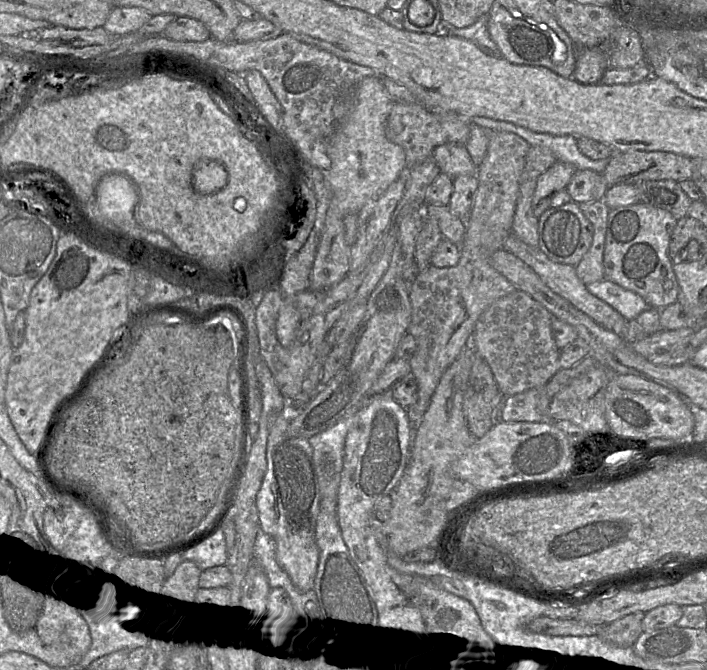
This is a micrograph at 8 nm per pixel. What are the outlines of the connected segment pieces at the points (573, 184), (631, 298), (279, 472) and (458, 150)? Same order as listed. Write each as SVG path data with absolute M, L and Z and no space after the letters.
M576 170L566 187L571 201L580 204L603 200L609 186L601 173L593 170Z
M603 279L586 285L587 290L619 312L626 321L635 320L640 313L651 307L636 293Z
M287 407L270 426L267 438L267 469L256 496L259 527L275 543L275 558L292 583L302 592L311 593L319 561L319 549L315 539L315 528L320 511L320 490L316 477L313 450L308 439L293 438L288 434Z
M446 143L437 146L432 158L444 173L452 179L458 176L477 175L478 167L473 163L465 145Z

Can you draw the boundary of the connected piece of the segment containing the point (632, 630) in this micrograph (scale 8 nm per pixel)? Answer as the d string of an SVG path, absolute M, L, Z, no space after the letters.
M636 612L636 613L626 615L624 617L608 624L607 626L603 627L601 630L599 630L599 633L596 634L596 636L577 636L577 637L595 638L595 639L599 640L600 642L618 650L618 651L625 651L625 652L629 653L629 649L631 648L631 646L635 643L637 638L640 636L640 634L643 633L642 629L641 629L641 621L642 621L642 617L644 614L645 614L644 612Z

